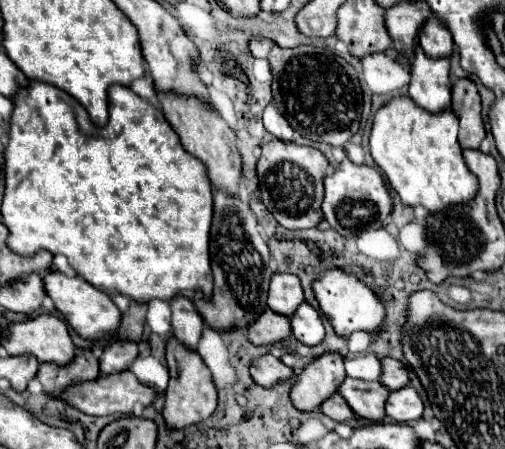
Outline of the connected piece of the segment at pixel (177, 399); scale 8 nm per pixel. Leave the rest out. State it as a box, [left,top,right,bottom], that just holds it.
[164,338,216,430]

